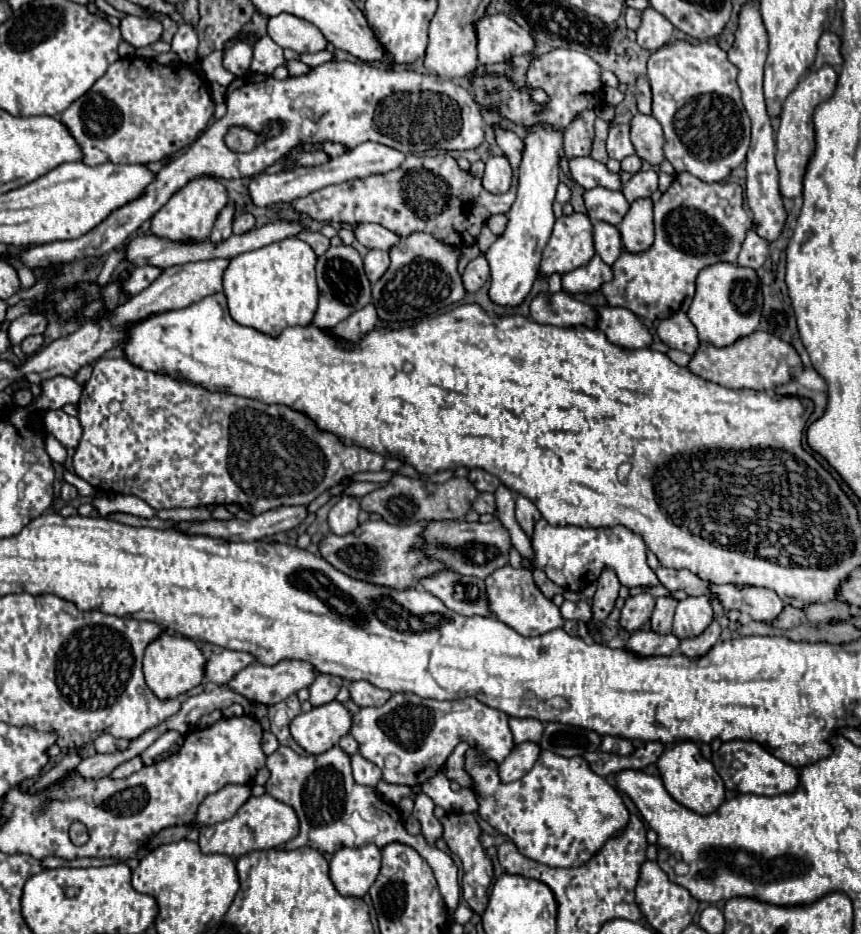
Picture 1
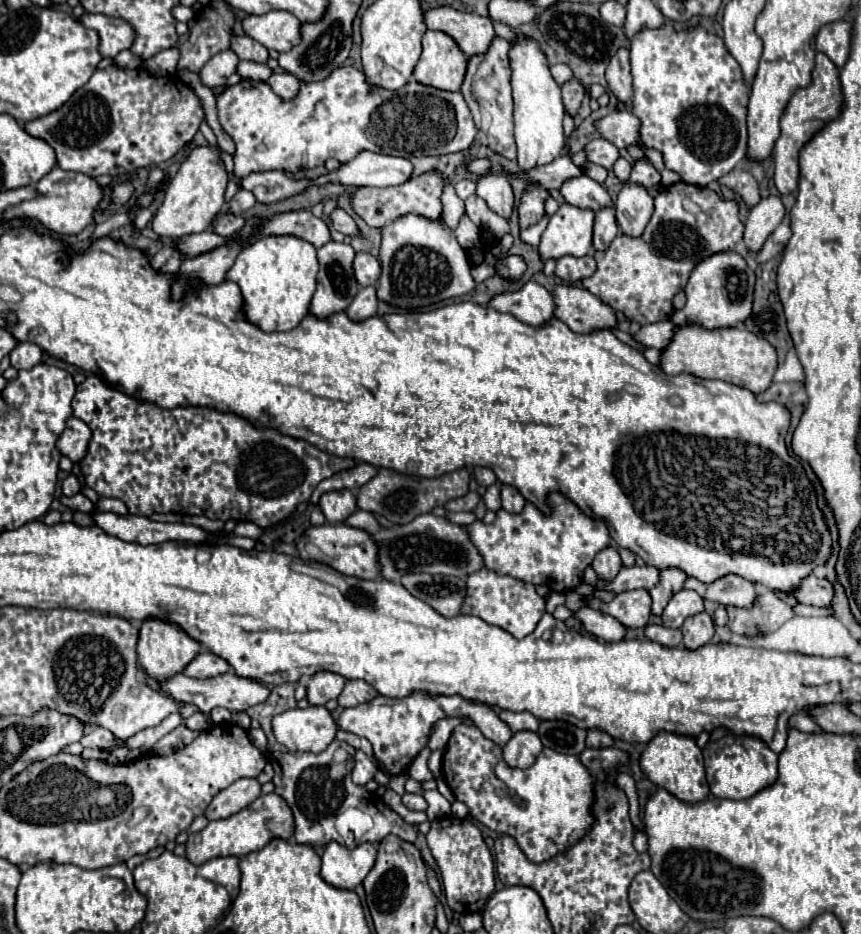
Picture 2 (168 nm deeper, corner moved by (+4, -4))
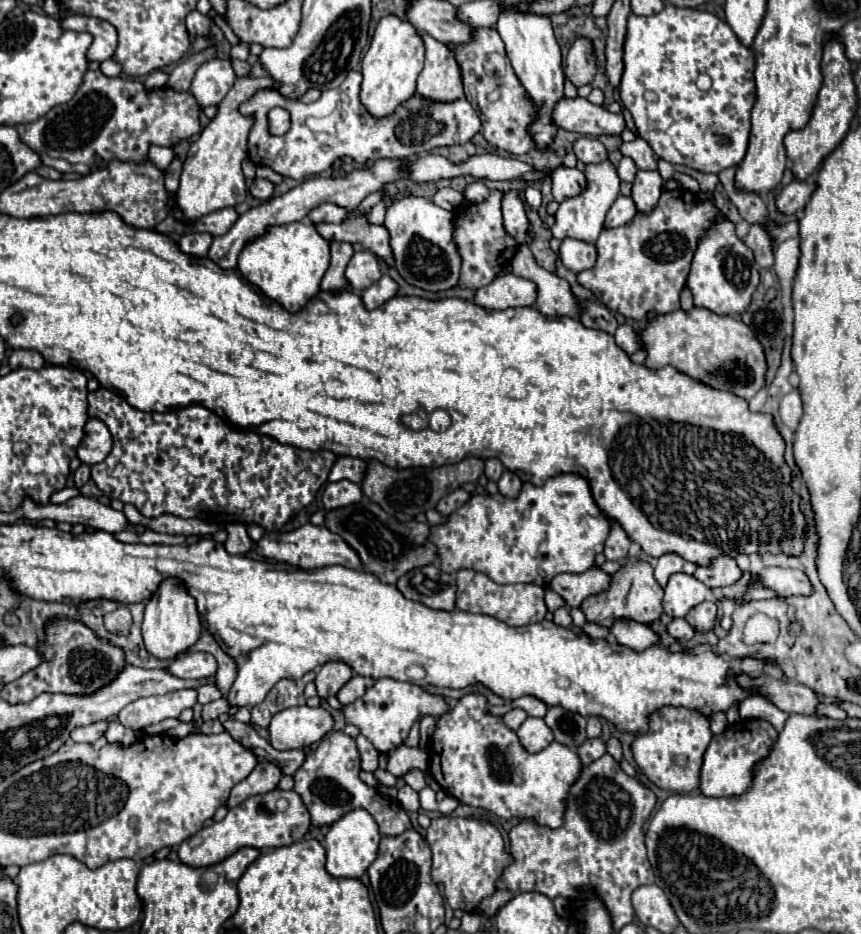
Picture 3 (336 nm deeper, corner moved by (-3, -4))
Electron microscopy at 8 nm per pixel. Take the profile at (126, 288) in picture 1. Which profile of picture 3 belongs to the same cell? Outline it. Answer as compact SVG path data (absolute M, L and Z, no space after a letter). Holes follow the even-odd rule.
M192 231L192 233L186 233L186 235L180 239L178 247L180 247L180 251L186 253L186 255L192 255L192 257L206 257L210 243L212 243L212 235Z

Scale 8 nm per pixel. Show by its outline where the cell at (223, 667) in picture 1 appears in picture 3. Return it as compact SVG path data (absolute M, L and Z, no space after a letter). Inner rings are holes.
M194 651L174 659L168 671L180 679L202 679L202 677L214 677L218 671L218 663L214 655Z

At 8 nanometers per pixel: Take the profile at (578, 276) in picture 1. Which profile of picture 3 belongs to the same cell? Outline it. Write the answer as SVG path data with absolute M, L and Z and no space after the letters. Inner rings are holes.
M564 239L560 247L560 261L566 269L580 273L584 269L592 269L596 263L596 247L576 241L576 239Z

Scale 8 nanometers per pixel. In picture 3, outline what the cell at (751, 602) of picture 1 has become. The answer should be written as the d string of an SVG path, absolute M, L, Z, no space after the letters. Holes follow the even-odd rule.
M722 555L710 567L698 567L694 577L698 577L698 581L702 581L706 587L714 589L734 585L742 577L742 571L732 557Z

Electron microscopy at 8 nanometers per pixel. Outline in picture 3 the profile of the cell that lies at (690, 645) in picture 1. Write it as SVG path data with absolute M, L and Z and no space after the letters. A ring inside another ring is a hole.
M704 601L704 603L696 605L686 615L686 621L696 629L696 633L712 631L714 625L716 625L716 619L718 619L718 607L716 607L716 603L710 603L710 601Z

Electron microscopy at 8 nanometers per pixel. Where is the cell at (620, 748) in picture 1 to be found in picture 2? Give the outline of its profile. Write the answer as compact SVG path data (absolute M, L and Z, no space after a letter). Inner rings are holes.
M601 729L587 731L587 747L599 749L599 747L611 747L611 745L613 745L613 739L605 731L601 731Z

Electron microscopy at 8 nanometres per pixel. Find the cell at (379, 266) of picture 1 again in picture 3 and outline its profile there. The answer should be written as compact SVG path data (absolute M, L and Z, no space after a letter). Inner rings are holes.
M370 251L354 253L354 257L350 259L350 263L346 267L346 279L348 279L350 287L368 289L374 281L378 281L378 277L382 277L382 269L380 269L376 255Z

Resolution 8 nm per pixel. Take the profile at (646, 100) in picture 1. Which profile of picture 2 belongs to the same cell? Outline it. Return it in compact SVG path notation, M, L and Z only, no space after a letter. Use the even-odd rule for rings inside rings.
M621 47L617 51L617 55L613 55L613 59L607 65L605 71L605 79L609 85L609 91L627 105L627 109L631 107L631 67L627 65L627 49Z

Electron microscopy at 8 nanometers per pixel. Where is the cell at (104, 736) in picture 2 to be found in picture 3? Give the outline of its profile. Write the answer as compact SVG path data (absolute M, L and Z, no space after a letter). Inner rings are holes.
M100 721L100 723L92 723L88 727L78 727L72 731L72 739L76 743L94 743L96 739L100 739L108 729L108 723L106 721Z

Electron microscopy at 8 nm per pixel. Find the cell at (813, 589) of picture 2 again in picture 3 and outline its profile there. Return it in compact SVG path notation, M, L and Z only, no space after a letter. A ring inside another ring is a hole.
M770 567L760 573L760 581L754 581L754 587L768 587L782 597L808 597L814 593L810 579L806 577L804 569L784 569L784 567Z

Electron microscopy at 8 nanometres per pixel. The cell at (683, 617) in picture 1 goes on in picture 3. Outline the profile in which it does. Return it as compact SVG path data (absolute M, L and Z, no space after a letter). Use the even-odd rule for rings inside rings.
M676 573L670 577L664 589L664 599L662 599L664 613L670 617L686 617L686 613L694 605L700 605L706 599L706 593L708 587L702 585L694 575Z

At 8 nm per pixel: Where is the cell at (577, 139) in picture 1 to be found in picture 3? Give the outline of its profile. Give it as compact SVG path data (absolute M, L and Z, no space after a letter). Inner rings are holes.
M578 39L566 57L566 77L574 87L582 87L592 83L596 75L596 57L592 51L592 43L588 39Z

